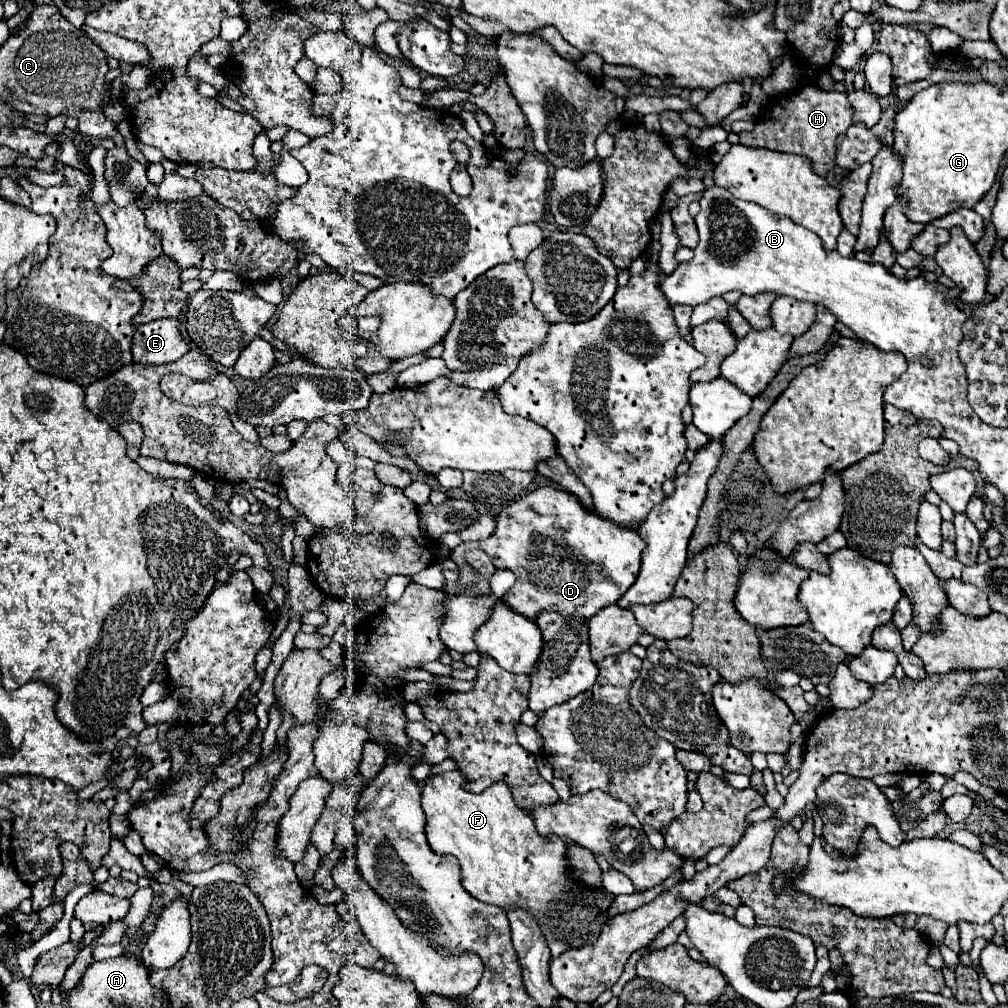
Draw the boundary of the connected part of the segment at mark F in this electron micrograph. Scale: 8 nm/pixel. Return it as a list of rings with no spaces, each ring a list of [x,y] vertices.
[[[458,771],[442,773],[426,779],[422,791],[422,809],[426,813],[426,839],[434,853],[454,855],[462,867],[462,885],[478,901],[496,905],[504,911],[524,909],[538,919],[542,935],[550,947],[552,957],[562,955],[572,947],[594,943],[604,927],[604,913],[608,913],[614,895],[604,889],[590,889],[582,881],[570,877],[570,865],[566,857],[566,841],[558,837],[542,837],[536,833],[532,817],[514,807],[510,789],[506,783],[496,783],[482,793],[470,793],[462,789],[462,775]]]

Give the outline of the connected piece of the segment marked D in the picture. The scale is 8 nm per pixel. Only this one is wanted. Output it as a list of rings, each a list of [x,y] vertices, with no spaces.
[[[540,487],[504,507],[498,515],[498,527],[488,539],[462,543],[448,557],[462,557],[468,549],[490,553],[496,569],[510,569],[516,575],[514,587],[500,599],[526,619],[536,621],[540,611],[590,619],[630,589],[638,577],[644,547],[646,543],[634,529],[618,527],[586,511],[574,495],[562,489]]]

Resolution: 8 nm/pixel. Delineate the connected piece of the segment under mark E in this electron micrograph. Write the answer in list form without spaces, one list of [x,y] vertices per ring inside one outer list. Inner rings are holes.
[[[158,319],[144,325],[138,325],[132,335],[132,359],[136,365],[166,365],[178,361],[184,353],[188,353],[188,345],[184,343],[178,331],[178,319]]]

